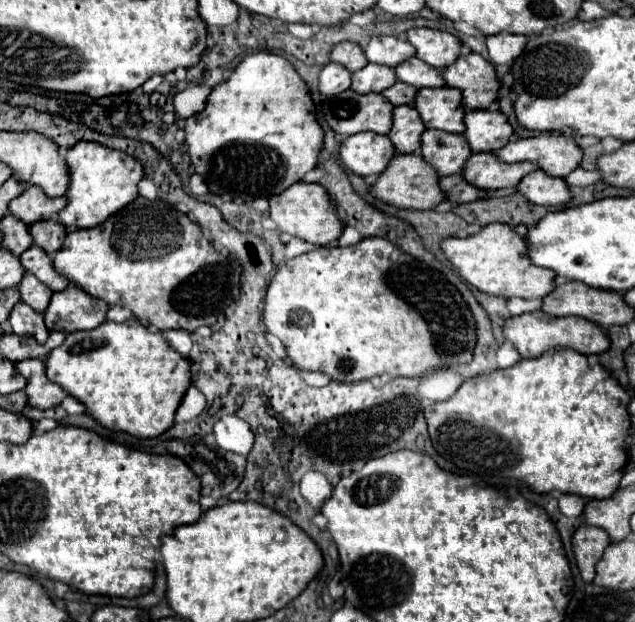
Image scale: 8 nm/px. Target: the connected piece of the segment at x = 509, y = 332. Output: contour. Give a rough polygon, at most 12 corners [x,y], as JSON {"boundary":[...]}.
{"boundary":[[540,310],[504,322],[504,338],[522,358],[548,348],[602,354],[604,330],[576,316]]}

